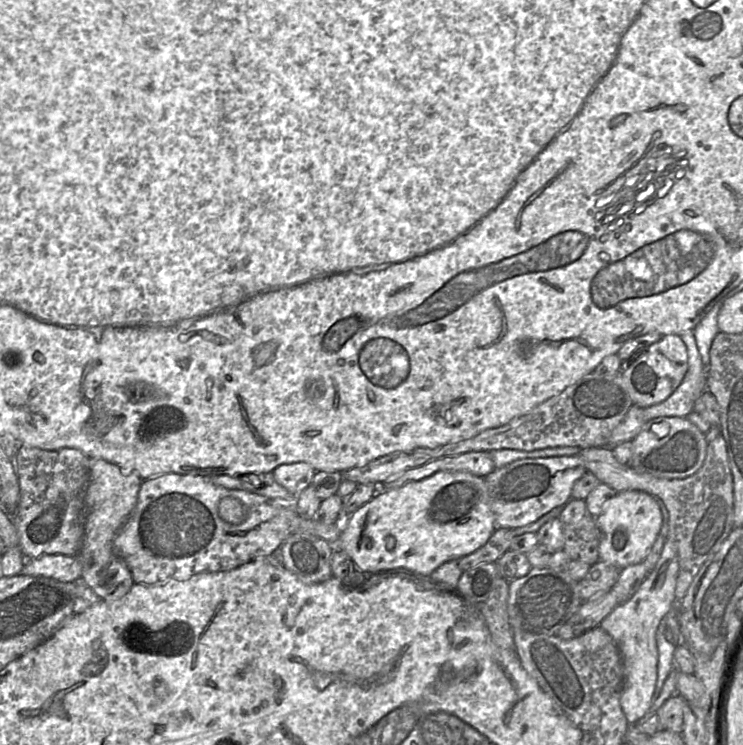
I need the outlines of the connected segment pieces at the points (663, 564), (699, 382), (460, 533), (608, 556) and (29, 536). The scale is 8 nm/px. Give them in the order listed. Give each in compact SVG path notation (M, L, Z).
M665 539L661 556L652 571L641 583L635 594L625 603L619 604L600 623L617 644L623 659L624 685L620 698L620 705L630 725L637 723L651 708L653 693L657 681L658 651L656 645L656 631L662 618L672 607L677 606L675 588L678 574L678 553L674 542Z
M693 331L680 335L688 351L688 370L679 387L663 402L644 408L646 421L657 417L687 417L695 401L707 391L704 366Z
M436 472L397 488L379 490L341 522L341 534L334 549L344 551L367 575L392 570L405 570L428 577L441 564L458 560L483 546L495 531L495 518L490 509L484 478L468 472Z
M634 490L617 493L603 505L601 514L595 518L596 527L600 532L599 560L620 569L643 562L660 533L662 522L662 513L655 497L646 492Z
M21 445L13 461L20 486L20 500L13 523L24 557L77 555L85 531L85 495L90 481L90 458L75 448L44 450Z

